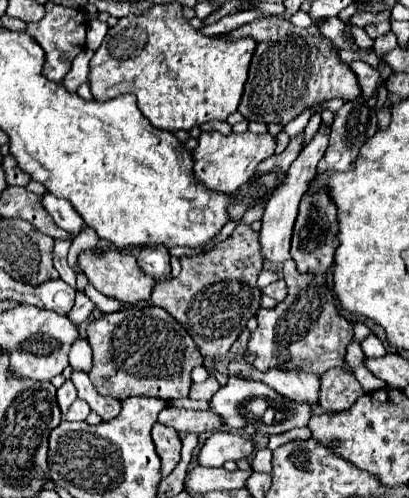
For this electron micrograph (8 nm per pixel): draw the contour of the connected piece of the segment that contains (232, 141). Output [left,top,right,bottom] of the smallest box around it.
[193,132,275,194]

